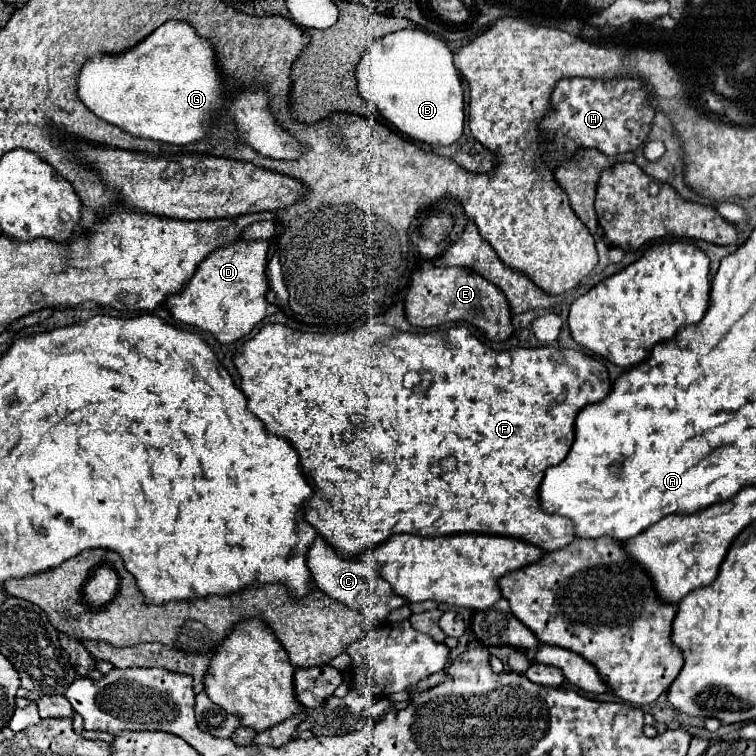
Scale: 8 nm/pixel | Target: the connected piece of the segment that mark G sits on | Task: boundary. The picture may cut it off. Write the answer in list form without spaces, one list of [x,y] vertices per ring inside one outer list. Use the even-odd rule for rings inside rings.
[[[167,20],[145,40],[119,54],[91,56],[77,78],[79,100],[101,120],[123,132],[161,144],[189,146],[219,130],[221,118],[231,118],[239,144],[251,146],[257,154],[277,160],[297,160],[307,152],[295,136],[283,128],[271,106],[265,86],[231,90],[219,68],[211,40],[201,38],[191,24]]]

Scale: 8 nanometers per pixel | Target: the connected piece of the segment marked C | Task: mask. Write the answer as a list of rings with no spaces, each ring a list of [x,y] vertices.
[[[321,536],[315,538],[315,544],[311,546],[307,560],[309,560],[307,566],[311,568],[311,572],[315,576],[315,584],[333,600],[363,614],[363,618],[365,618],[365,622],[369,622],[369,626],[379,626],[391,610],[407,604],[407,600],[399,594],[395,594],[393,588],[389,588],[387,580],[383,580],[377,574],[379,564],[367,564],[367,562],[363,564],[361,560],[345,560]]]

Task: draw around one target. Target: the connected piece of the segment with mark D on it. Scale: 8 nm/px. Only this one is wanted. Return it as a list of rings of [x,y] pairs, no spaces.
[[[237,240],[227,248],[215,250],[207,260],[203,260],[203,264],[199,264],[185,290],[167,300],[173,318],[213,334],[221,344],[247,336],[263,318],[277,312],[277,306],[269,304],[265,298],[267,252],[267,240]]]

